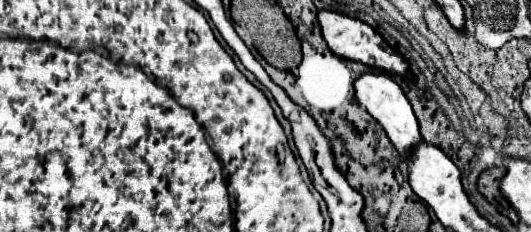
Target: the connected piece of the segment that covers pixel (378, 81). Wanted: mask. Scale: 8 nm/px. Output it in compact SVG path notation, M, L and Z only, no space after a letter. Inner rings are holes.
M365 73L355 81L355 93L357 93L357 101L385 129L385 133L391 139L391 143L395 145L395 149L403 157L409 157L413 153L413 149L423 141L423 137L419 133L419 125L417 125L417 119L413 115L411 103L407 101L401 87L391 79L391 75L387 75L387 73Z

